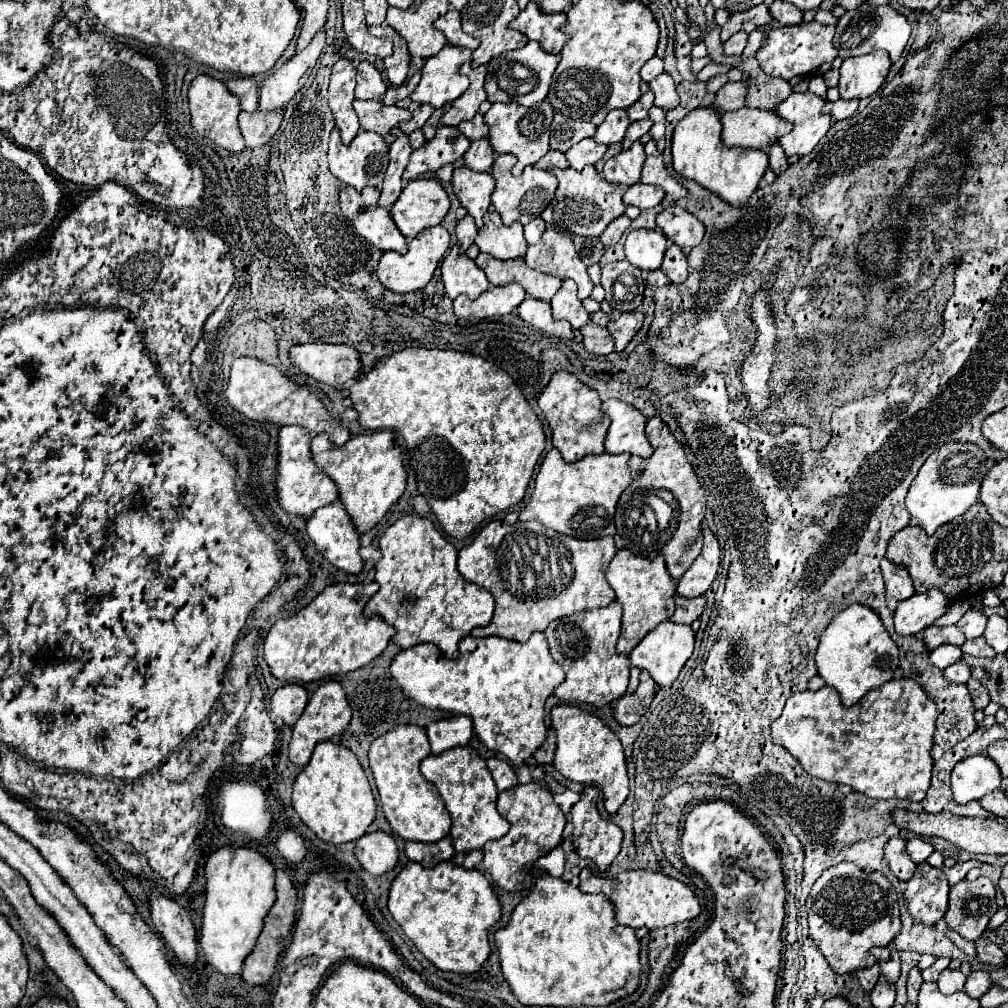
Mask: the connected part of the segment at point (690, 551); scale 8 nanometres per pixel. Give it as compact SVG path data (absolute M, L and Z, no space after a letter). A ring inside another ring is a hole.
M660 417L648 419L646 437L648 437L654 453L650 459L634 455L630 457L628 466L633 481L624 489L624 493L618 499L614 523L616 523L618 535L624 539L626 549L630 549L634 555L646 557L646 559L654 559L656 555L662 555L666 559L670 577L680 579L702 551L700 523L704 519L706 497L704 497L704 489L700 487L700 483L696 479L696 473L692 471L692 465L688 463L688 459L684 455L682 445L672 437L670 429L660 421ZM660 489L666 489L674 495L674 511L672 511L670 521L666 525L656 523L656 531L654 531L642 513L640 501L646 501L646 493L656 493Z

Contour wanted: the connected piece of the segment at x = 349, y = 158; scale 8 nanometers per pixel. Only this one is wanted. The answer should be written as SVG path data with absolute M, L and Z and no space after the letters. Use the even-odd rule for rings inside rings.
M334 129L330 135L330 149L328 149L328 163L330 163L330 173L338 177L342 183L352 185L354 189L364 189L364 187L378 187L382 185L386 167L388 167L388 145L384 139L380 139L372 131L360 129L358 135L350 145L344 145L340 141L340 131Z

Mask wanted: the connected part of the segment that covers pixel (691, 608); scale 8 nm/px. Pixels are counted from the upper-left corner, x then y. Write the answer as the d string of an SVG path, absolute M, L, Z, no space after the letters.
M680 595L674 597L676 599L676 611L670 617L676 623L692 623L694 619L698 619L704 611L706 605L706 597L696 597L696 599L684 599Z

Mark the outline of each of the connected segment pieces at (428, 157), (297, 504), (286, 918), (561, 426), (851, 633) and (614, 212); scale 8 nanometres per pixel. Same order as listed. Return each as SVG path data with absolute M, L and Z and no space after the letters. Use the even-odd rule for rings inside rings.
M440 125L434 139L426 141L420 149L414 149L410 161L402 173L402 181L412 181L422 173L438 171L446 163L454 163L462 159L470 141L456 129Z
M284 427L278 433L278 461L276 461L276 493L278 503L286 513L310 517L316 509L330 505L338 499L336 485L326 477L310 457L310 433L296 427Z
M278 869L276 871L276 901L272 905L272 909L268 911L266 919L264 919L264 929L262 933L258 935L256 939L256 945L252 949L252 953L246 957L244 961L244 969L242 969L242 977L248 985L264 985L268 983L270 975L274 973L276 969L276 961L278 961L278 955L280 951L284 949L284 939L290 935L290 929L292 929L292 923L294 923L294 917L296 917L296 891L294 891L294 885L292 881L288 879L288 875Z
M558 371L552 375L550 383L542 391L538 399L538 407L542 409L550 429L552 429L552 445L562 453L568 463L580 461L586 455L604 453L604 437L608 429L606 417L600 413L602 401L598 393L584 383L580 383L572 373Z
M850 605L824 629L816 651L816 667L826 685L840 693L842 705L850 707L856 705L870 689L876 689L880 683L892 679L898 667L898 647L870 607Z
M592 165L584 167L582 171L576 171L572 167L552 169L552 173L558 179L558 189L552 203L544 209L542 219L554 225L556 229L584 237L600 237L600 233L608 227L608 223L626 211L626 205L622 203L624 187L604 181L602 175L598 175Z

